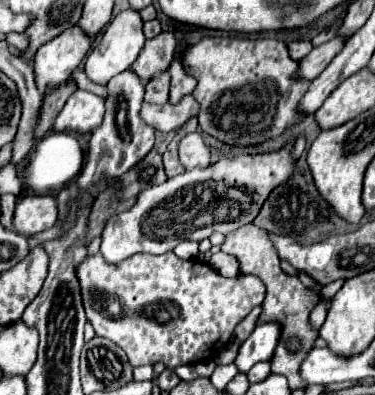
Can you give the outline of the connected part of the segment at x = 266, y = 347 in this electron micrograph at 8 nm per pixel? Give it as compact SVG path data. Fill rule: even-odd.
M266 322L254 328L254 332L242 342L238 356L234 360L238 372L248 374L248 370L256 362L270 360L274 354L274 348L280 338L280 324L278 322Z

